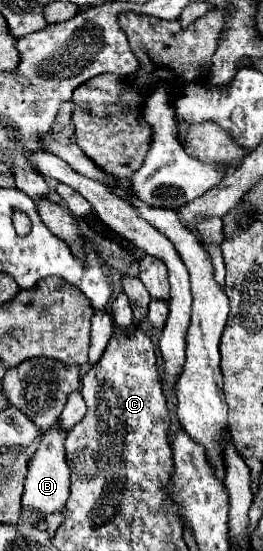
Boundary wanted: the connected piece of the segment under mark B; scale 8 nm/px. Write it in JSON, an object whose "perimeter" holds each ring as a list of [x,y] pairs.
{"perimeter":[[[60,425],[44,429],[40,435],[40,447],[36,449],[34,457],[28,463],[28,475],[24,483],[26,495],[22,497],[22,505],[40,511],[44,517],[54,511],[60,511],[70,493],[70,469],[66,463],[66,449],[64,449],[66,433],[68,431]]]}

